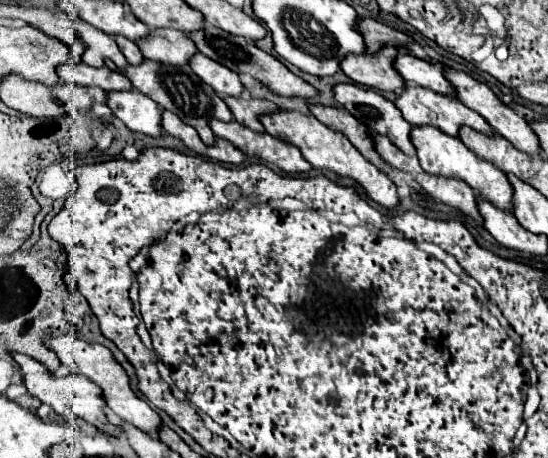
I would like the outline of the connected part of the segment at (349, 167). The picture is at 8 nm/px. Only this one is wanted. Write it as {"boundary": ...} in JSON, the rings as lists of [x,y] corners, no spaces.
{"boundary":[[[277,111],[273,115],[265,115],[261,117],[261,123],[265,127],[265,131],[285,143],[295,145],[301,155],[315,167],[321,171],[331,171],[339,177],[349,177],[353,179],[365,193],[369,199],[373,199],[375,203],[379,203],[385,209],[395,209],[399,205],[399,195],[397,195],[397,187],[395,183],[381,171],[377,171],[351,143],[349,139],[345,139],[345,135],[331,131],[329,127],[325,127],[321,121],[317,121],[313,115],[303,115],[297,111]]]}

